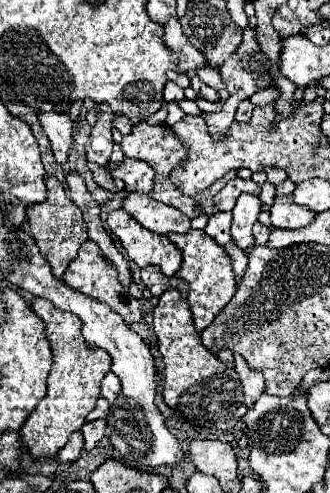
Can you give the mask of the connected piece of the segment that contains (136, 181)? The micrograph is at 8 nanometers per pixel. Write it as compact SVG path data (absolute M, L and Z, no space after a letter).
M125 157L119 165L109 163L107 169L109 169L111 177L121 179L125 183L125 191L127 193L133 193L133 191L137 191L137 193L149 193L153 189L155 171L145 161Z

